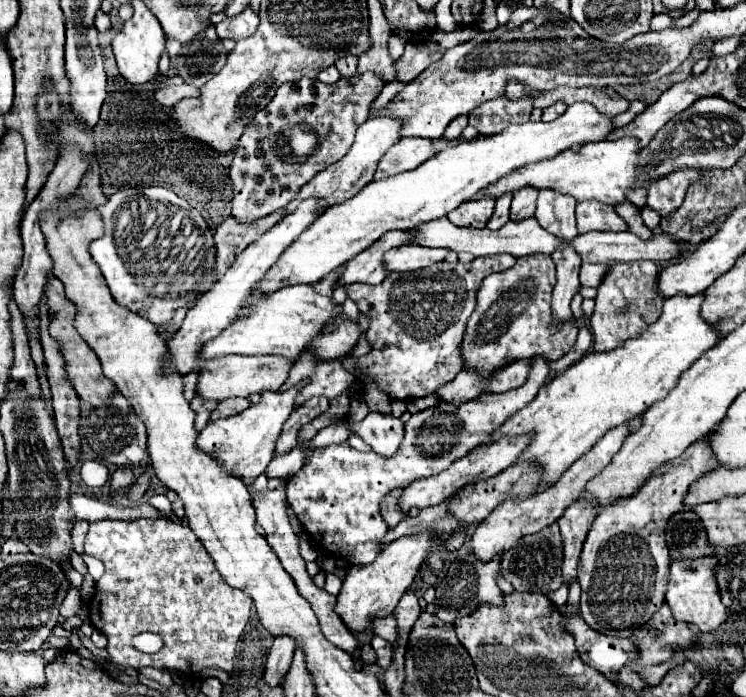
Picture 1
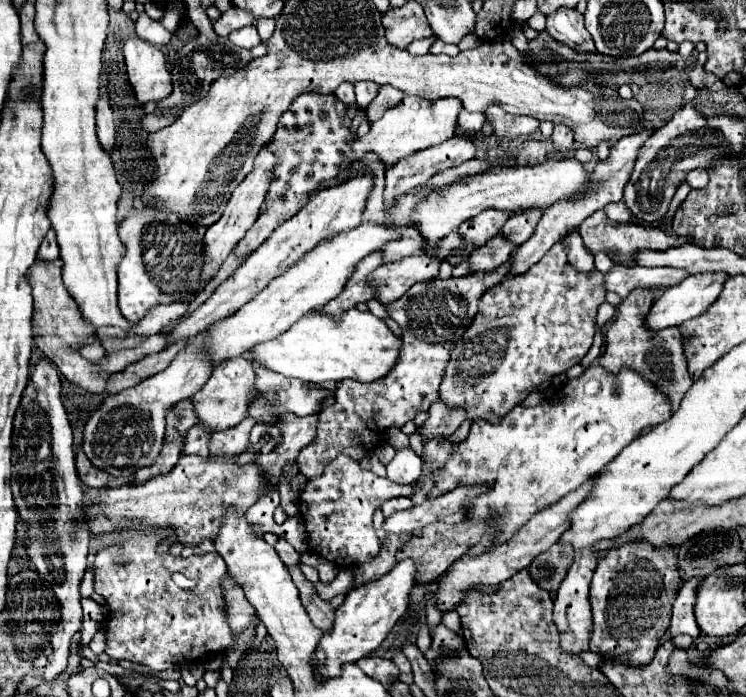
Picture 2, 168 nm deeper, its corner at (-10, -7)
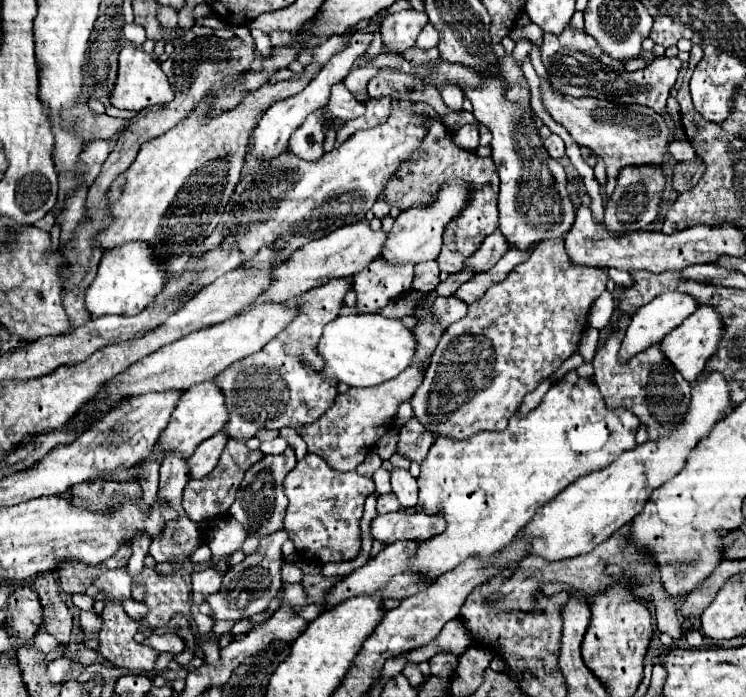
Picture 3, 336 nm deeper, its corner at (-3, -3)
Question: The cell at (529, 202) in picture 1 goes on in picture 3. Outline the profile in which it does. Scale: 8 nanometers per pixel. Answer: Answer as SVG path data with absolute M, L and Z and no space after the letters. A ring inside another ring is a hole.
M496 230L482 242L480 250L476 250L476 254L472 254L472 258L468 258L464 262L462 270L470 270L474 274L490 270L506 254L506 250L508 250L506 238L502 236L500 230Z

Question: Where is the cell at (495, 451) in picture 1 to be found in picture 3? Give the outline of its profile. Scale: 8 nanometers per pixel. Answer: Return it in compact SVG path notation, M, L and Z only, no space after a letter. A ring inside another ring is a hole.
M400 510L400 512L376 516L370 524L370 536L372 540L384 542L386 546L398 540L426 542L428 538L434 538L436 534L440 534L444 528L446 528L446 522L440 514L436 516L424 514L424 512L406 514L404 510Z

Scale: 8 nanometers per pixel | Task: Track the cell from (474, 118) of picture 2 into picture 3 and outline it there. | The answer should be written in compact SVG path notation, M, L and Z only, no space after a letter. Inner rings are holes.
M444 86L444 90L438 92L450 110L462 110L462 102L464 102L462 90L456 90L456 86Z

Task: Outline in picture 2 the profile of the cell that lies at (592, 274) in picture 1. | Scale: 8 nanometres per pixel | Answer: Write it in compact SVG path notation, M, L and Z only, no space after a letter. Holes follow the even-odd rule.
M615 264L609 272L605 272L603 286L625 298L635 288L655 288L655 286L675 286L689 272L677 268L643 268L643 266L623 266Z

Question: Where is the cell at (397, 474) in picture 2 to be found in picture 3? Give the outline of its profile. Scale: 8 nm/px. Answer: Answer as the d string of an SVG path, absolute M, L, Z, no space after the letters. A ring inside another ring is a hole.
M394 468L392 492L396 494L402 508L416 508L418 506L418 484L416 484L416 478L408 470Z

